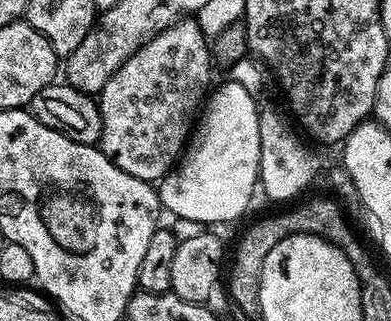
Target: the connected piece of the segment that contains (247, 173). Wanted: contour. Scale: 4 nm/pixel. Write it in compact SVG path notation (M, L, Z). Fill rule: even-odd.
M241 83L214 86L203 104L195 130L179 166L159 183L161 206L171 216L204 225L229 223L249 207L259 187L261 111L253 95Z

